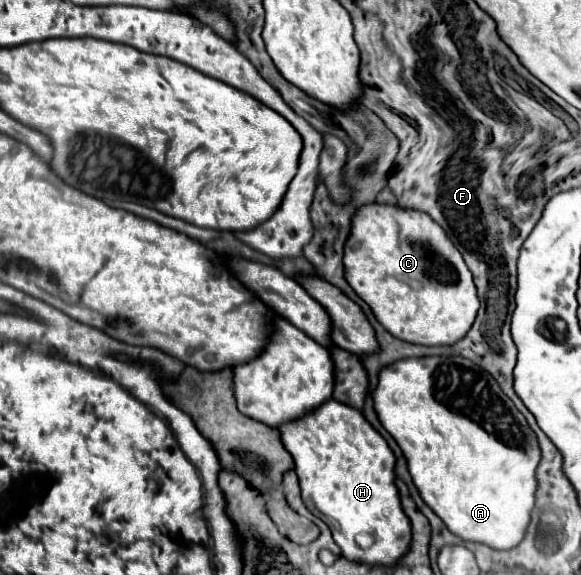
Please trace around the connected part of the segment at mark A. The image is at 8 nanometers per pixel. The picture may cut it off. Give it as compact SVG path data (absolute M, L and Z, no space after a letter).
M423 356L423 358L411 358L411 360L397 360L397 364L389 364L379 372L379 382L377 382L375 390L371 392L371 398L373 398L373 408L379 416L379 422L399 444L399 448L407 460L407 468L413 478L413 484L417 486L421 498L447 524L447 528L453 534L457 534L463 540L481 542L491 548L497 548L497 550L509 550L523 540L525 530L531 520L531 510L535 506L535 490L537 490L535 470L541 460L541 450L537 446L537 438L535 438L533 430L529 428L527 420L515 408L515 404L503 394L503 390L499 388L499 384L493 380L493 376L489 372L483 372L481 366L477 366L475 362L465 360L461 356Z

